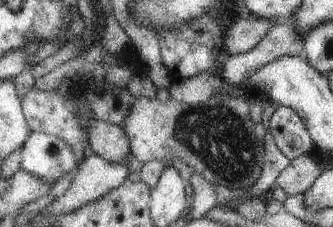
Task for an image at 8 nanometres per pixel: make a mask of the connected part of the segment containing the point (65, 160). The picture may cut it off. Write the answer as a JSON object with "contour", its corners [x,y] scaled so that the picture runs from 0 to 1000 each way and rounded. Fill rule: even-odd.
{"contour":[[[96,586],[75,626],[60,687],[60,744],[165,806],[198,762],[237,731],[216,652],[186,608],[141,586]]]}

